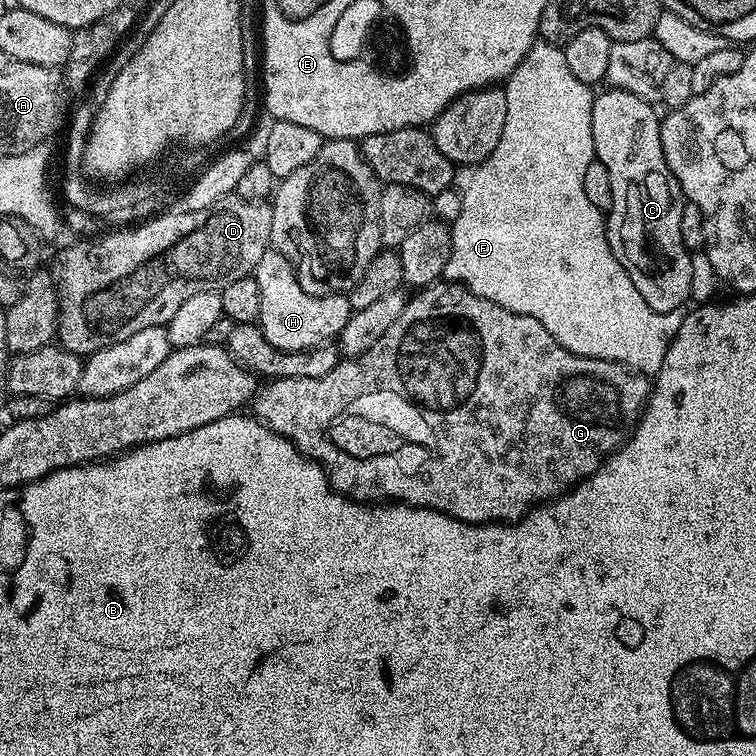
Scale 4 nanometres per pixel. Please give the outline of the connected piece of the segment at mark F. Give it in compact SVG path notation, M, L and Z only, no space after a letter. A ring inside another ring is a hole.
M547 42L533 44L531 50L526 54L526 58L522 58L522 62L518 62L518 66L508 75L508 79L503 81L502 87L506 94L506 126L502 126L502 138L498 138L498 146L494 146L494 154L490 154L490 158L486 158L479 166L456 168L454 188L455 191L460 191L460 213L457 214L456 221L451 221L450 224L452 249L450 258L446 262L444 276L449 281L464 285L474 294L478 294L506 310L526 314L530 318L542 322L542 326L548 324L548 320L556 320L556 316L560 316L560 328L568 328L568 332L576 332L576 328L580 328L580 332L592 332L592 336L588 336L588 344L580 344L580 348L588 348L588 352L592 352L590 358L600 358L600 352L604 352L604 360L609 360L611 356L636 356L636 352L632 352L632 348L628 348L628 340L624 340L624 344L620 344L620 324L624 324L624 328L628 328L628 316L636 316L636 312L644 312L646 304L640 304L640 300L636 300L636 296L632 296L632 288L628 288L630 278L626 274L626 270L622 270L622 266L618 262L618 258L614 258L610 246L604 248L605 242L608 241L605 213L600 212L598 206L594 206L594 202L590 202L590 198L586 198L586 190L582 190L582 178L586 174L586 166L590 166L590 162L596 159L594 136L592 130L580 128L580 124L566 124L566 110L556 108L556 52L560 48L561 45ZM572 204L576 204L576 216L568 216L568 212L572 212ZM540 232L544 232L544 236L548 236L548 240L552 240L552 236L556 236L556 232L560 232L560 260L556 260L556 244L552 244L552 256L548 256L548 244L536 244L536 236L540 236Z

